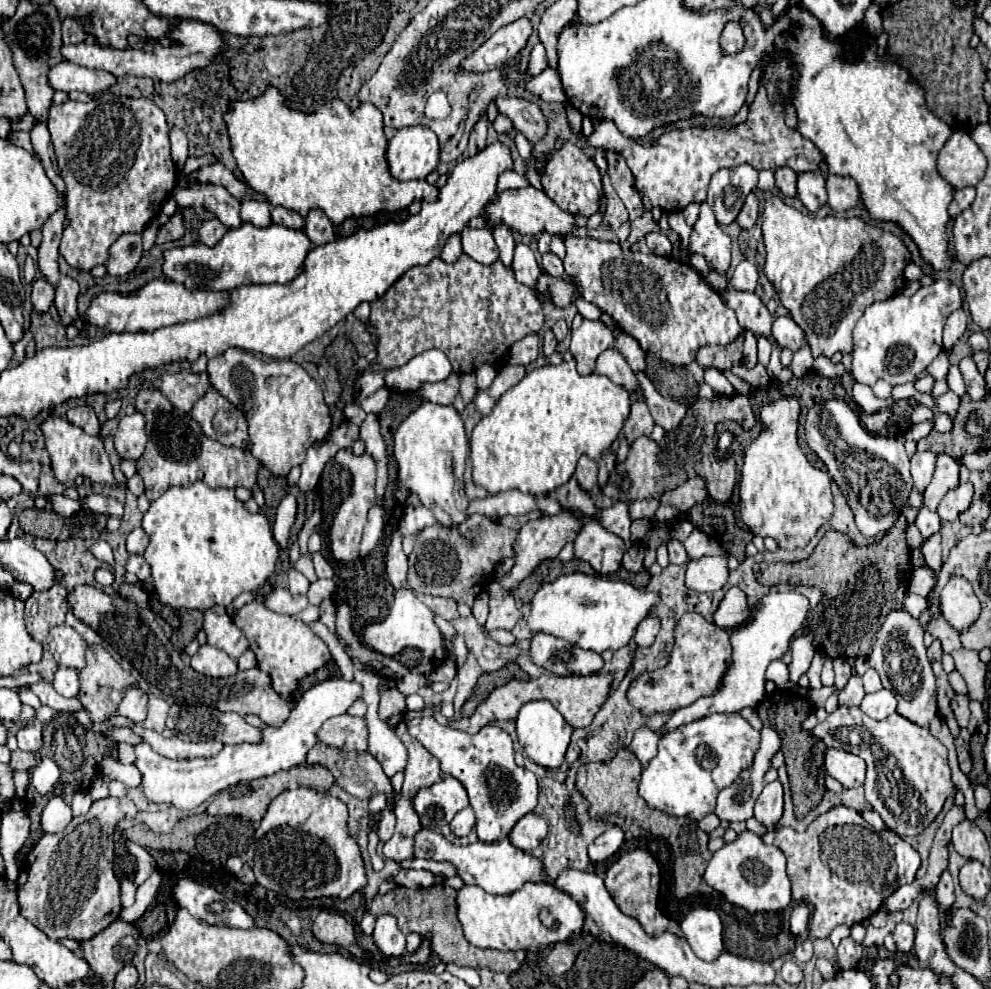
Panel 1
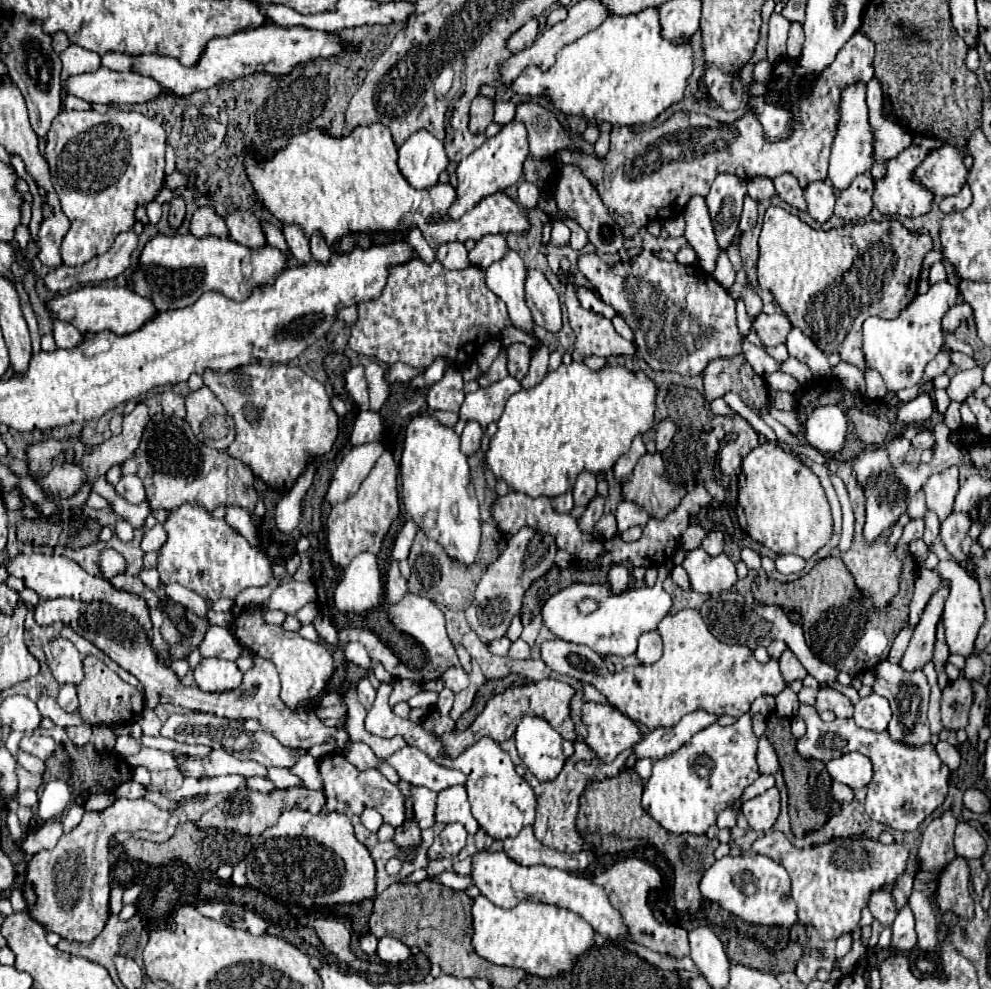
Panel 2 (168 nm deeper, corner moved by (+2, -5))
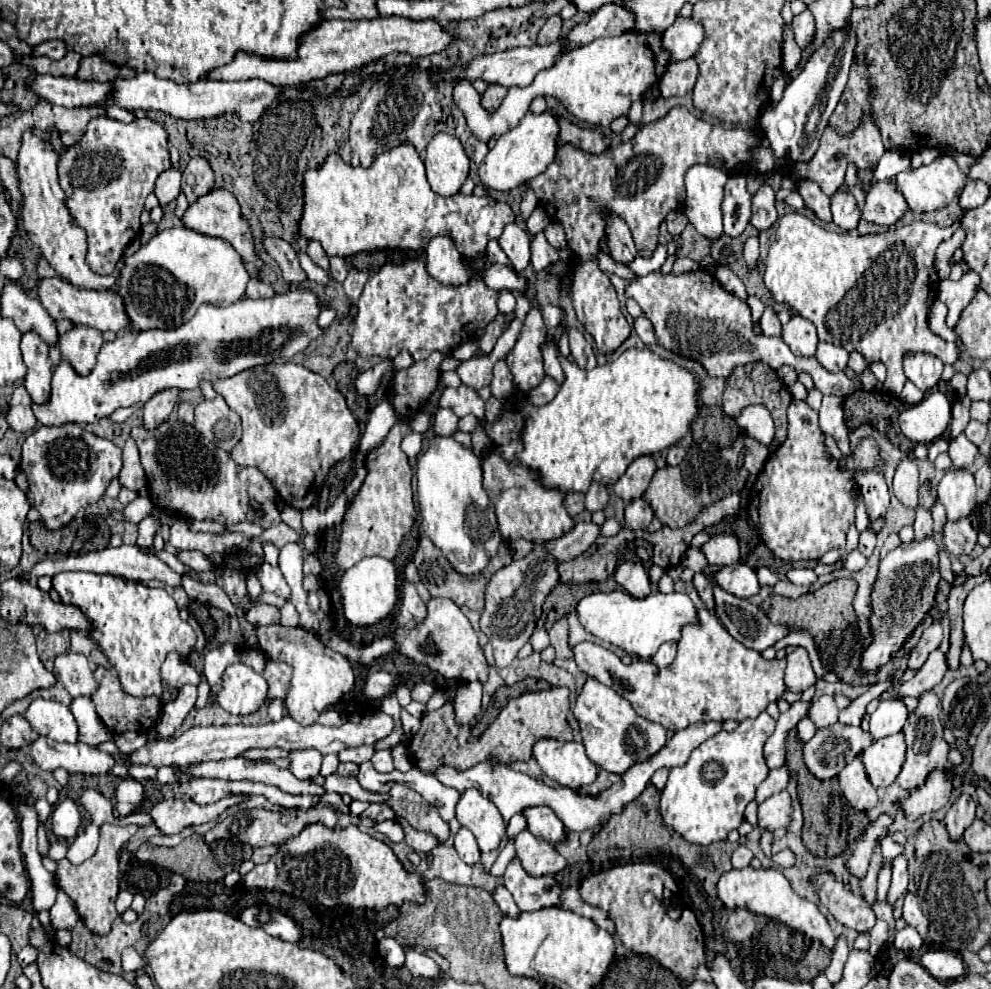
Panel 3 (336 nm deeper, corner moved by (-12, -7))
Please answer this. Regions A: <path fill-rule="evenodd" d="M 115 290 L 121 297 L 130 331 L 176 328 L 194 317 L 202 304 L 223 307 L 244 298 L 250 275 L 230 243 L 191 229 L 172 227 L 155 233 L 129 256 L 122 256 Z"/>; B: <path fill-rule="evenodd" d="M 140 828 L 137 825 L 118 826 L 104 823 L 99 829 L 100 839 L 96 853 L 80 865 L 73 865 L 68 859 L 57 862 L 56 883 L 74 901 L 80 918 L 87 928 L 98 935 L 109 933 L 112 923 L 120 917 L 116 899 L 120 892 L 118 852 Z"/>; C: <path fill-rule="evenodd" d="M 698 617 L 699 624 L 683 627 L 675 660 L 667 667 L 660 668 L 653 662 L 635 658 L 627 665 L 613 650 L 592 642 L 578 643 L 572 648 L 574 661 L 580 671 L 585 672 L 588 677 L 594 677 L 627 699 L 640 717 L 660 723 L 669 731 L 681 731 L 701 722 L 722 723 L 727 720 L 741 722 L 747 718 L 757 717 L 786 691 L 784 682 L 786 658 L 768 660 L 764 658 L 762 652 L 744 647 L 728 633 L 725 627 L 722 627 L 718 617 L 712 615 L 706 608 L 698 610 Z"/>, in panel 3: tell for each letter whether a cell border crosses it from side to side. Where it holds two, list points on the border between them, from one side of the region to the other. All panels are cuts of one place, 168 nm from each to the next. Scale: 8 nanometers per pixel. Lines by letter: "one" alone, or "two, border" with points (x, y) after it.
A: one
B: one
C: one

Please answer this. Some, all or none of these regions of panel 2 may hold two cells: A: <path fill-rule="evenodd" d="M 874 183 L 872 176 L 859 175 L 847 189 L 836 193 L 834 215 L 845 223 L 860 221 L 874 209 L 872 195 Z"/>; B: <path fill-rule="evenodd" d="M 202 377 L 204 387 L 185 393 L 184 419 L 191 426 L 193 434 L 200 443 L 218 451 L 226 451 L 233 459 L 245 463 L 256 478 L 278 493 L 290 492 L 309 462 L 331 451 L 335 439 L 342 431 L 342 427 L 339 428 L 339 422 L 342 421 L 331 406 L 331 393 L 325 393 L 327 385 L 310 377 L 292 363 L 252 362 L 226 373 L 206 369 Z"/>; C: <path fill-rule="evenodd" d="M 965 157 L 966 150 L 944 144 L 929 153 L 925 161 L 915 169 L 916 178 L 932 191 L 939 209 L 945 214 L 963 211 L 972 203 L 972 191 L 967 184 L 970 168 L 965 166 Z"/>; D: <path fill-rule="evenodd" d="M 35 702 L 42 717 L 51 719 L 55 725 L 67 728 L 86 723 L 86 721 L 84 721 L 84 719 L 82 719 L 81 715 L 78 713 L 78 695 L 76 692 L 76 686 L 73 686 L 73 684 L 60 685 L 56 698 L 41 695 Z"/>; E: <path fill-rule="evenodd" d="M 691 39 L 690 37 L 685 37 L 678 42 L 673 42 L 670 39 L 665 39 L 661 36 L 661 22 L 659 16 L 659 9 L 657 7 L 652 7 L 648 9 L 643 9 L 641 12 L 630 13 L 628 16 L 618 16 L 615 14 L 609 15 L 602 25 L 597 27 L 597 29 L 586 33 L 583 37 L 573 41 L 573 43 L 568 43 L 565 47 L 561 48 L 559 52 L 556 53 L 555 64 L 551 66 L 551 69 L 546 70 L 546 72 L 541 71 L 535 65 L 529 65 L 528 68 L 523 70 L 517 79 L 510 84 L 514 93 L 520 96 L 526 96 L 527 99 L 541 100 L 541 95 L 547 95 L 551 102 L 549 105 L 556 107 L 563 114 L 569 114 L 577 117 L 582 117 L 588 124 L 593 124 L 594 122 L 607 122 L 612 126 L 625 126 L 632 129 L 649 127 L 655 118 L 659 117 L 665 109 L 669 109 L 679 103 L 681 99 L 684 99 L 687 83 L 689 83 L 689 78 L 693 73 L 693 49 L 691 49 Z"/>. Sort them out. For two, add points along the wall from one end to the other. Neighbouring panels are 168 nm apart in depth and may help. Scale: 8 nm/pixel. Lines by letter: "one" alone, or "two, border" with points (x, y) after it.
A: one
B: two, border (206, 385), (234, 423), (234, 439), (226, 450)
C: two, border (967, 185), (955, 194), (945, 196), (938, 201)
D: two, border (56, 698), (56, 702), (66, 712), (77, 712)
E: one

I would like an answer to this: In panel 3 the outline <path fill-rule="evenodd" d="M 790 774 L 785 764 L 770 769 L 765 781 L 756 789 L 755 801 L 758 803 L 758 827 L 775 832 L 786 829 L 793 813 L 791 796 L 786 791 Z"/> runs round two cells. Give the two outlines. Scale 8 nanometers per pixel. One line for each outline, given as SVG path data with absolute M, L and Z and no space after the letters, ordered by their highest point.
M785 764L776 769L770 769L765 781L756 789L755 801L758 804L763 803L769 797L786 790L789 783L790 774Z
M784 790L758 804L758 827L775 832L776 829L786 829L793 813L791 796Z

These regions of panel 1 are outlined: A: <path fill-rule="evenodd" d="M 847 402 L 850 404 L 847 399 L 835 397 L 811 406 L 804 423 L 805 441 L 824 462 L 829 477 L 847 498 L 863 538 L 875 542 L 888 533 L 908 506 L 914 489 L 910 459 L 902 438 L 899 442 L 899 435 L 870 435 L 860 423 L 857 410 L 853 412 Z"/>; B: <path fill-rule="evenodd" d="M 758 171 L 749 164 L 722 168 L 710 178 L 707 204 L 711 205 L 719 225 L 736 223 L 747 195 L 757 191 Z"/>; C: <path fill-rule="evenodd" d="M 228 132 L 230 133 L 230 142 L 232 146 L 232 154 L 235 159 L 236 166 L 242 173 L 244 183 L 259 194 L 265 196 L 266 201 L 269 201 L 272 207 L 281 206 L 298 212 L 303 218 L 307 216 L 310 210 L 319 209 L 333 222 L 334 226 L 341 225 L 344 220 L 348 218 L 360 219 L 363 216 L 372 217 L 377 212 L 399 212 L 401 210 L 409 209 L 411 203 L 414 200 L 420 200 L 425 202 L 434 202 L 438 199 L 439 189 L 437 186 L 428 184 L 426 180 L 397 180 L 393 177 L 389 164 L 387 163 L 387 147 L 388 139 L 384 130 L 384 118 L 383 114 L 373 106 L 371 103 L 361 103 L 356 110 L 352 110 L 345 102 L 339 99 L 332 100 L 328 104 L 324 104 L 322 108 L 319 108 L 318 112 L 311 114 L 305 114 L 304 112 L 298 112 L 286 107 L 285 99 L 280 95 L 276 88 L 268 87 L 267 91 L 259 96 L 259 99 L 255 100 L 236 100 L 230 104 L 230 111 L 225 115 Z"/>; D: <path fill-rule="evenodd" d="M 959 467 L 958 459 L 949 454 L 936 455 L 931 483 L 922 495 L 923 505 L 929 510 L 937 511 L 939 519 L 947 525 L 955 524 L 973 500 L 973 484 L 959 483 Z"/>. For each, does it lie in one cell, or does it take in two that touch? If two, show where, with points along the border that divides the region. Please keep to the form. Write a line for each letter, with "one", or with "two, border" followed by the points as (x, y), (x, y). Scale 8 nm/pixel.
A: one
B: one
C: one
D: two, border (959, 483), (940, 500), (936, 508), (937, 510)

